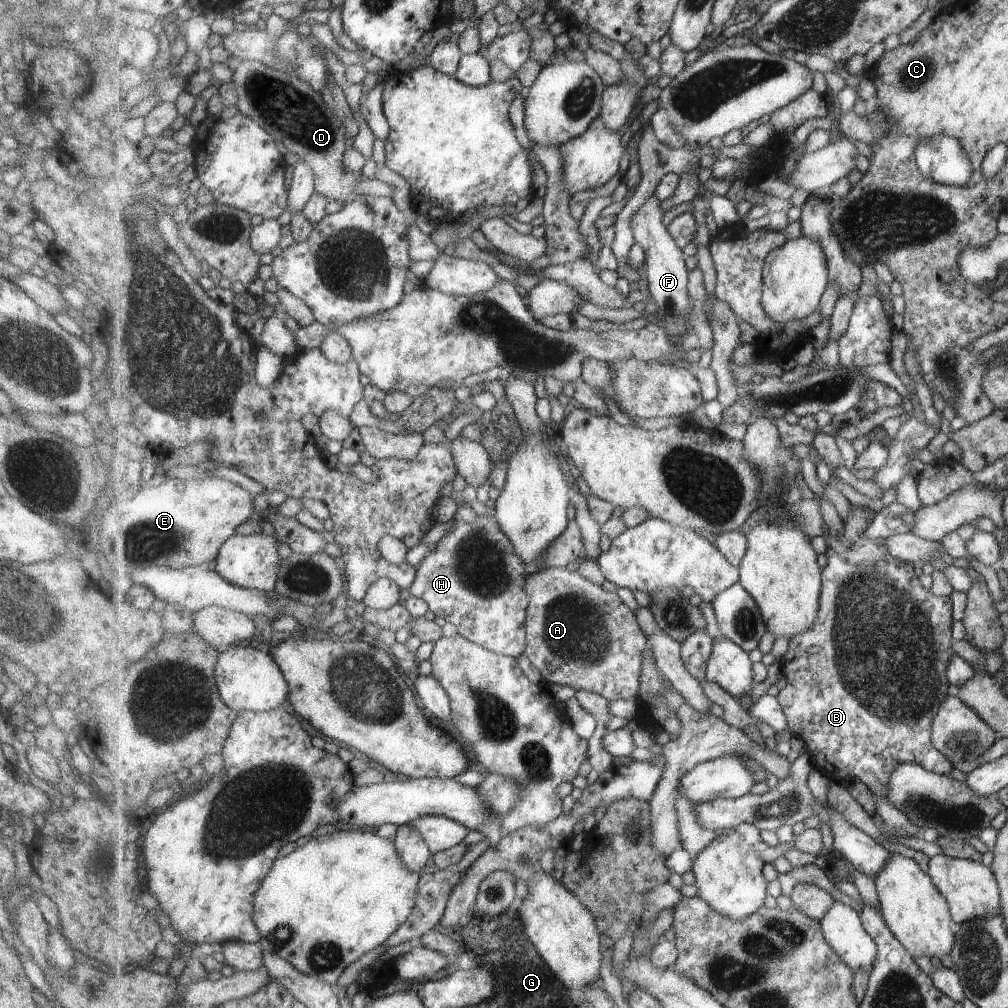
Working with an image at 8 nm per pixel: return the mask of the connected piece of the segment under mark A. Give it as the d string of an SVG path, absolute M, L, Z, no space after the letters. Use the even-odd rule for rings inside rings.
M550 567L529 573L524 590L530 599L526 656L542 674L543 680L567 686L576 692L585 690L598 693L611 702L634 701L642 688L642 669L650 643L638 624L638 617L616 592L607 592L603 586L590 582L578 571L571 572L565 567Z

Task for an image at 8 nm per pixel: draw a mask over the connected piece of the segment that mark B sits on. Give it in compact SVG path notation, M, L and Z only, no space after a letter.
M851 507L852 511L843 526L843 534L839 537L829 533L825 535L828 544L825 553L827 563L822 570L822 594L817 621L810 630L790 638L789 650L780 661L781 670L786 679L786 687L779 691L776 698L787 716L788 726L803 740L805 749L813 756L815 768L819 772L837 784L859 780L867 786L872 794L883 797L888 802L890 799L888 783L891 774L903 763L914 763L923 766L927 771L947 777L950 777L949 772L954 769L952 761L935 748L932 740L933 717L936 716L936 712L950 691L950 681L946 673L949 662L955 654L955 641L951 638L953 604L951 604L951 598L935 596L933 592L925 590L913 572L915 566L894 558L884 546L884 540L876 540L874 537L867 539L863 535L863 532L871 527L872 520L866 518L866 512L871 511L874 516L873 510L867 507Z

